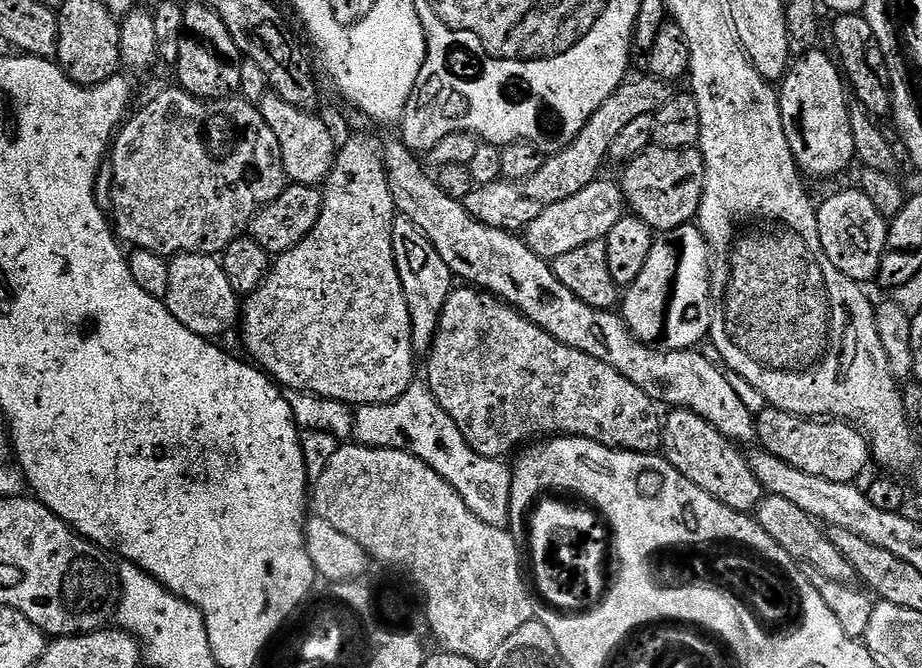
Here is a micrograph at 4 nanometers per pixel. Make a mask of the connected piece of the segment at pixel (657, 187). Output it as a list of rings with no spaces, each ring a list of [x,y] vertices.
[[[667,146],[649,147],[640,155],[629,159],[623,165],[624,173],[618,177],[619,191],[631,215],[637,216],[657,233],[672,232],[697,215],[701,181],[688,173],[688,160],[682,153],[683,151]]]

